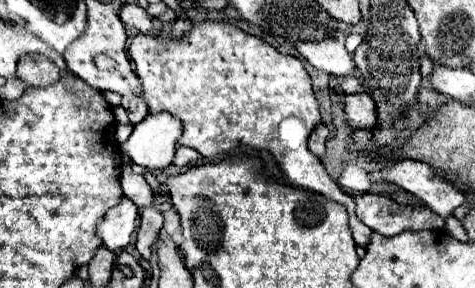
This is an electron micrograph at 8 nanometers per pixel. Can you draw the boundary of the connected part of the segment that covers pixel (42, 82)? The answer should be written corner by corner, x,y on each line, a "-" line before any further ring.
25,54
17,64
17,76
27,86
49,86
59,80
59,68
43,54

